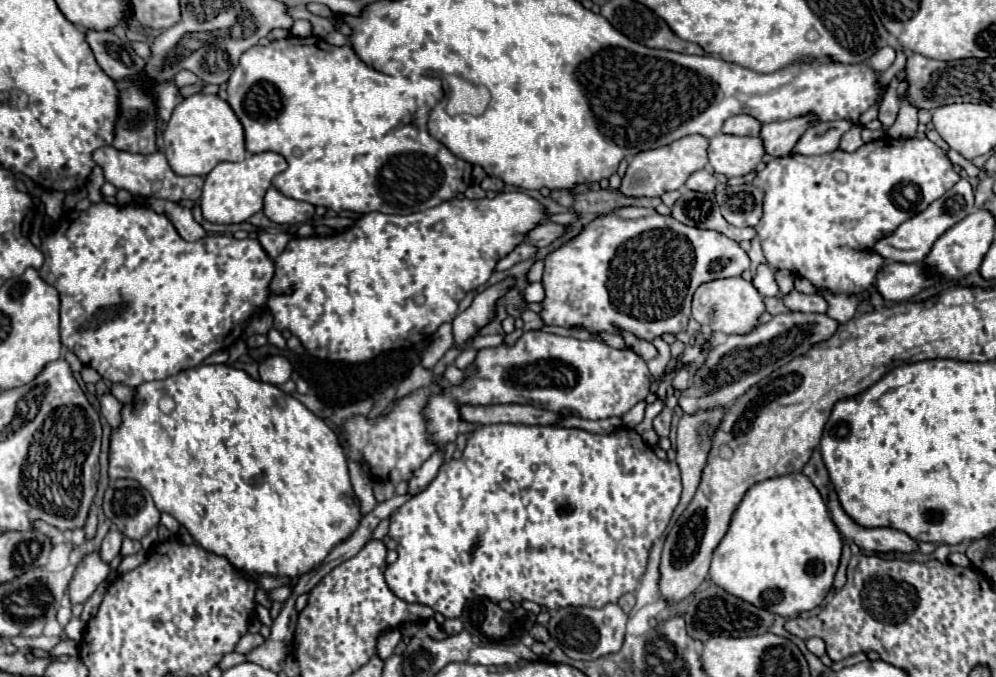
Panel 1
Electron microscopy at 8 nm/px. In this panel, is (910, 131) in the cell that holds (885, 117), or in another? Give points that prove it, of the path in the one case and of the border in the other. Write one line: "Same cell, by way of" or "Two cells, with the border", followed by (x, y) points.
Two cells, with the border (885, 129), (891, 127), (891, 125), (895, 123), (895, 119), (897, 119), (900, 98), (898, 98), (896, 88), (898, 87), (900, 80)

